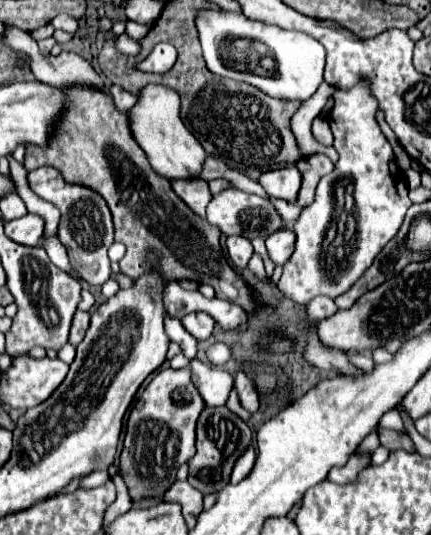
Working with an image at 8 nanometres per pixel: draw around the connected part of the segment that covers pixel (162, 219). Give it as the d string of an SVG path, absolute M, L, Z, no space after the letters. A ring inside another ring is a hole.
M86 86L66 88L66 94L70 96L70 106L50 148L26 148L24 168L30 172L50 164L60 170L68 184L82 184L106 200L114 218L116 240L126 246L126 254L118 262L126 276L136 280L150 272L154 266L148 254L154 252L162 278L208 284L218 298L232 300L252 316L260 308L254 300L256 290L224 258L218 228L190 212L170 188L170 180L150 168L146 152L130 132L126 114L116 110L110 94Z

